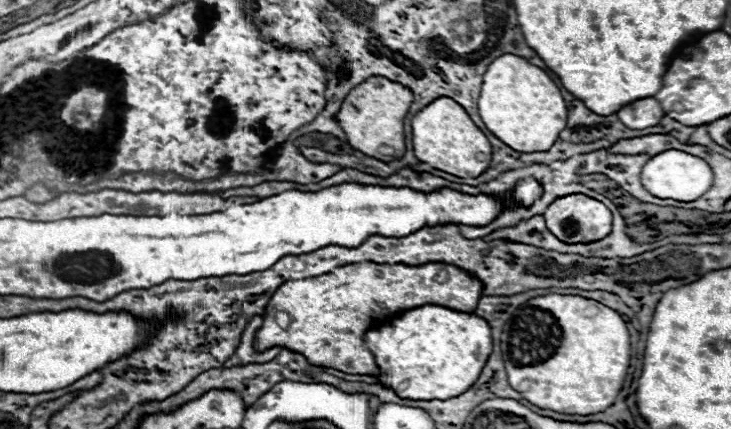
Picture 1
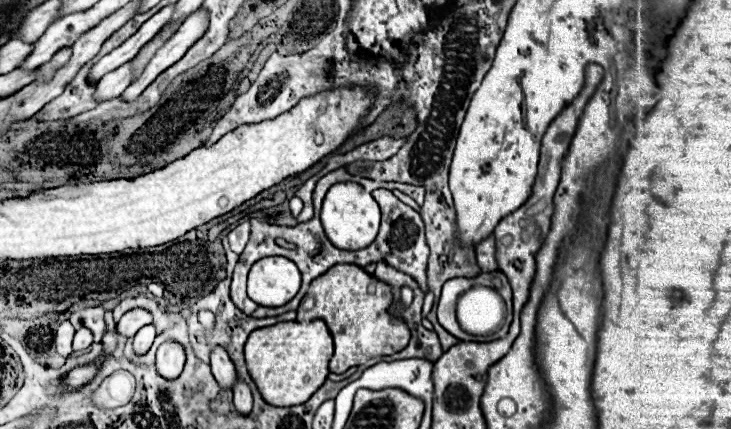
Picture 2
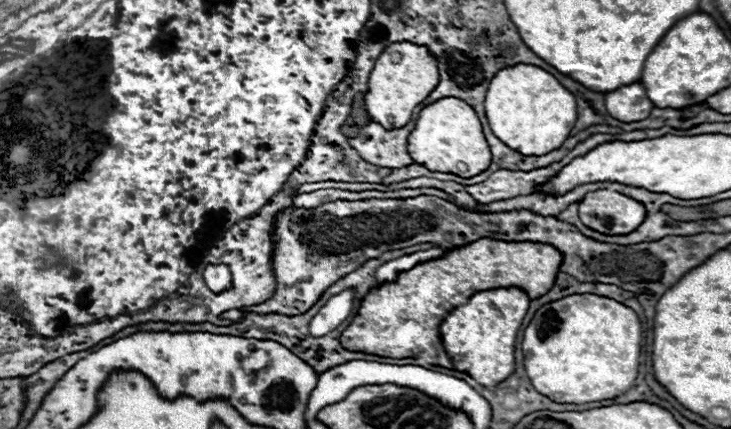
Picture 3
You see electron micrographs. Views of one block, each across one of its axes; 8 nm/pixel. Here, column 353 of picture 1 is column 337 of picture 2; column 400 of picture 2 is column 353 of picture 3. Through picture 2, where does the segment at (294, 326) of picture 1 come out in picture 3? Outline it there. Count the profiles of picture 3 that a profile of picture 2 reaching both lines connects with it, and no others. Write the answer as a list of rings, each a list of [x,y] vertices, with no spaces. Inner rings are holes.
[[[494,238],[454,248],[452,254],[446,254],[436,262],[424,262],[404,274],[398,274],[396,284],[384,284],[370,292],[362,300],[348,330],[340,336],[340,342],[344,342],[350,350],[362,350],[366,354],[384,358],[418,356],[430,364],[452,368],[452,360],[440,338],[440,324],[446,314],[466,302],[472,294],[490,288],[518,286],[532,298],[544,296],[554,286],[564,262],[564,254],[552,248],[554,246],[542,242],[506,242]]]

